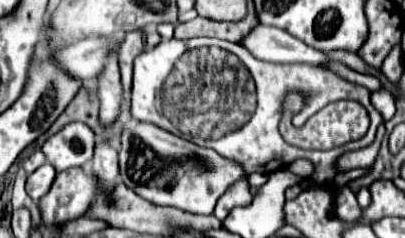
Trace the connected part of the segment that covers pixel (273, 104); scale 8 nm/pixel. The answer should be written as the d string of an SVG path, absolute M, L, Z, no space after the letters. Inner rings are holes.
M210 38L210 46L216 46L220 44L220 48L236 54L244 66L250 70L254 82L256 82L256 96L258 96L258 106L256 106L256 112L252 114L252 120L248 124L244 124L244 128L236 128L236 132L230 132L228 136L222 136L218 138L214 144L214 148L218 150L220 156L228 158L228 160L234 160L238 162L246 174L254 174L254 172L260 172L260 174L272 174L280 168L286 168L292 160L296 158L306 158L306 160L312 160L316 164L316 172L312 174L312 180L318 182L318 184L332 184L334 182L334 176L336 176L336 170L334 170L334 160L348 152L348 150L360 150L360 148L366 148L368 144L372 144L374 140L374 134L376 134L376 128L382 124L382 116L376 112L376 108L370 104L370 92L362 86L356 86L348 80L342 80L340 76L336 76L334 72L330 70L324 70L320 66L310 66L310 64L272 64L272 62L262 62L262 60L254 60L252 54L248 54L246 48L242 48L240 44L234 44L234 42L226 42L226 40L214 40ZM292 90L300 90L300 92L306 92L308 94L308 102L304 106L304 110L300 114L296 114L292 118L292 124L296 128L304 126L304 122L314 116L318 110L322 110L326 104L330 102L338 102L338 100L354 100L354 102L360 102L368 114L370 114L370 128L366 132L364 138L360 138L360 142L348 142L340 148L332 148L332 150L302 150L302 148L296 148L288 142L284 142L284 138L280 136L278 132L278 122L280 122L280 116L282 116L282 100L284 100L284 92L292 92Z

